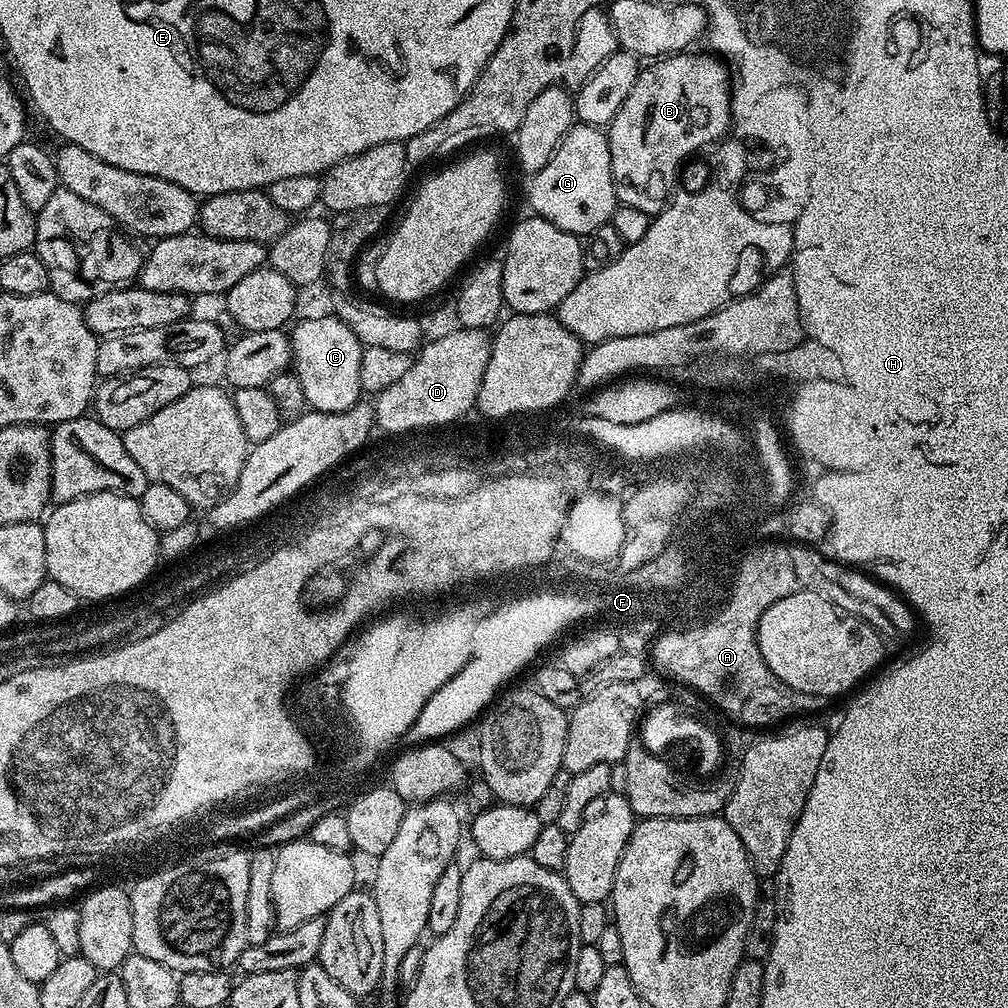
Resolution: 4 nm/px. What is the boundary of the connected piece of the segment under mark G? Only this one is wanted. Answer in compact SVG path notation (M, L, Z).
M573 123L571 130L560 139L550 162L531 177L528 204L535 215L550 221L562 230L581 238L587 237L598 226L609 223L612 212L618 207L608 134L595 124Z

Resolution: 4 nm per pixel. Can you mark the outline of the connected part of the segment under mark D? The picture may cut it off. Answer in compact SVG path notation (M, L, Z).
M457 327L456 330L446 337L441 338L437 341L427 342L419 349L418 355L413 359L412 365L410 366L410 371L403 376L398 382L394 382L394 386L390 386L390 390L382 390L376 397L374 401L374 411L375 411L375 427L377 429L381 428L384 432L402 432L398 434L412 434L417 430L415 428L420 428L418 430L432 430L437 426L448 426L451 420L456 420L464 411L469 407L470 409L476 403L476 395L480 389L480 383L482 382L482 374L486 374L486 362L490 362L490 350L492 349L492 336L489 335L487 331L483 328L461 328Z

